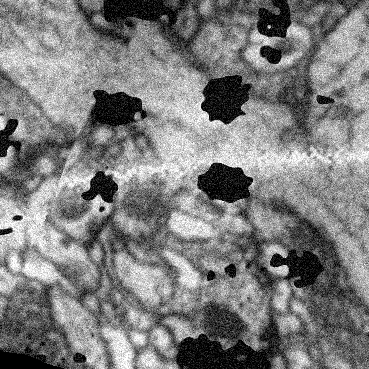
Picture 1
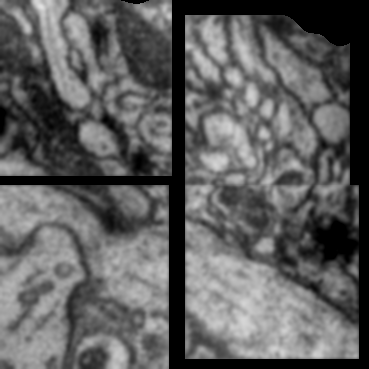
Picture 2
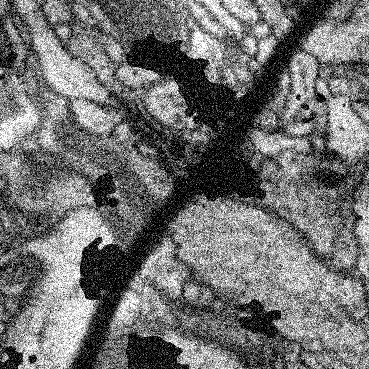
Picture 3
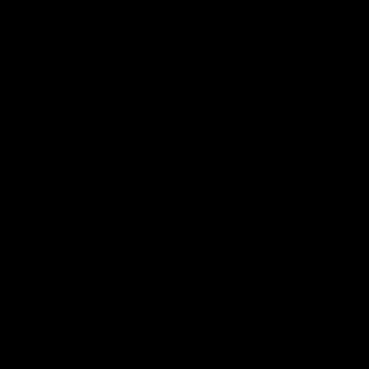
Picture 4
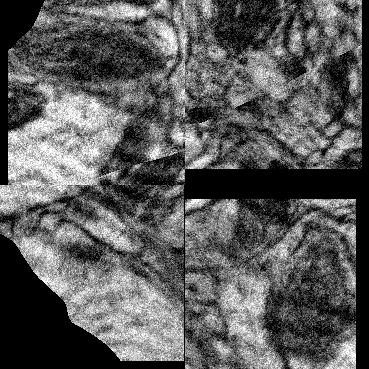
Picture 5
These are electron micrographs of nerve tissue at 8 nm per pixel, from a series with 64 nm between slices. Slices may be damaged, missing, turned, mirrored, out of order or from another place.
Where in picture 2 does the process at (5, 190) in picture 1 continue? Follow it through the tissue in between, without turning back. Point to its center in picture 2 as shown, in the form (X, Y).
(332, 190)

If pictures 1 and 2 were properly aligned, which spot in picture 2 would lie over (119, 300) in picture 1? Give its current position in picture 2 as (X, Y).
(250, 107)

